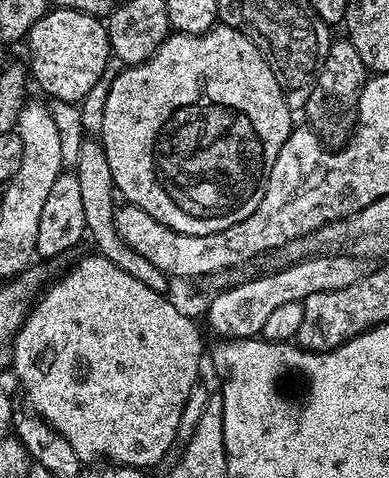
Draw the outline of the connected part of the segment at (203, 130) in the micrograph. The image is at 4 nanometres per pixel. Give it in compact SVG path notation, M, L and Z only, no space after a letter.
M218 23L203 34L192 36L182 32L173 32L161 43L159 50L151 54L141 64L122 67L121 73L111 82L111 90L107 94L107 106L103 106L103 126L99 133L101 145L105 147L107 162L111 162L114 189L128 203L139 210L151 214L163 226L175 230L179 234L215 234L219 230L227 230L227 226L235 226L235 222L243 222L263 202L265 187L271 174L271 166L275 166L275 158L279 158L279 150L283 150L283 142L287 142L289 133L295 127L294 113L285 100L275 74L271 74L271 66L259 54L259 50L239 30Z

